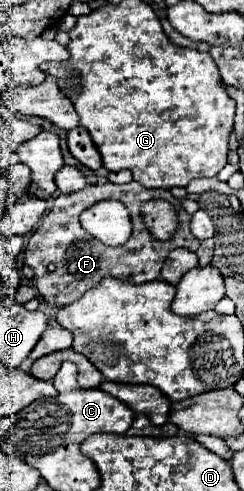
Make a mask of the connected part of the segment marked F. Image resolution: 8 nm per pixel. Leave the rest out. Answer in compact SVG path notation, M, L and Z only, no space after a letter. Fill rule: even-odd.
M130 181L126 185L116 185L116 183L90 185L80 193L60 195L56 199L50 213L42 219L42 225L30 235L28 245L24 249L24 263L34 269L32 285L38 289L40 297L50 305L64 307L80 299L86 291L94 289L104 277L114 277L126 283L146 283L146 281L158 279L162 263L172 249L178 249L178 247L184 247L190 251L198 249L200 241L190 233L188 225L190 225L190 215L180 207L178 199L174 199L170 191L146 189L144 185L136 181ZM104 199L122 201L130 211L130 219L134 225L132 237L120 247L108 247L100 243L98 239L88 235L88 231L84 231L80 225L80 213L90 209L96 201L104 201ZM150 199L164 199L164 201L174 203L174 209L178 215L178 229L174 231L174 237L168 241L154 239L144 223L144 217L140 215L140 207ZM48 265L54 265L56 269L48 271Z

